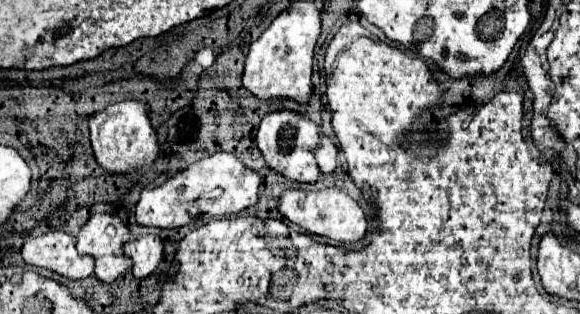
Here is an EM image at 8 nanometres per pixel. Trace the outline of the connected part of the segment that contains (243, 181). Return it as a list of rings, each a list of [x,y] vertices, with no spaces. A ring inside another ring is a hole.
[[[211,153],[205,159],[189,165],[189,169],[177,173],[173,179],[165,181],[159,189],[143,189],[135,217],[143,227],[179,229],[205,213],[211,217],[221,217],[255,205],[259,197],[259,185],[259,173],[247,169],[233,153]]]

